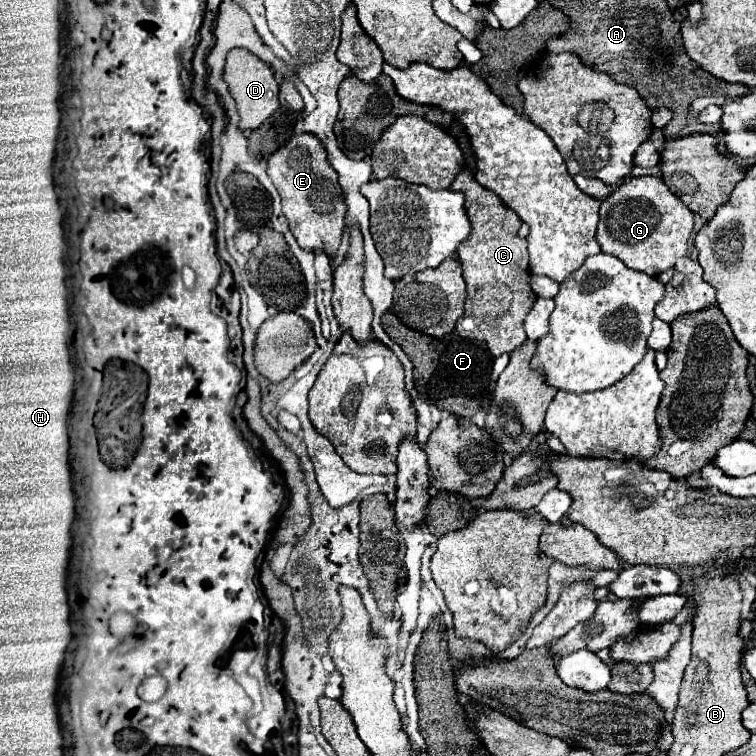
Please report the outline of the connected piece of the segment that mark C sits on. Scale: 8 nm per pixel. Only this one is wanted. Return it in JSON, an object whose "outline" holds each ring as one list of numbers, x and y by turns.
{"outline":[[468,169,458,173,450,189,466,195,466,211,472,221,472,235,458,247,458,259,464,267,468,297,466,311,458,319,456,329,464,339,488,343,490,353,498,357,502,353,510,353,528,339,524,331,524,319,538,299,528,283,527,241,518,237,522,221,518,219,516,211,506,207,502,199,494,195,494,191,482,187]]}

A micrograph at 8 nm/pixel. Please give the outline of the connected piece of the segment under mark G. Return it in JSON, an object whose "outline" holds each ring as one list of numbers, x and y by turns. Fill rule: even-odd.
{"outline":[[632,177,618,185,600,205,600,223,596,241,602,253,618,257,626,267,658,275,674,267,676,259,686,255,686,243,692,235,694,213,666,187,658,177]]}

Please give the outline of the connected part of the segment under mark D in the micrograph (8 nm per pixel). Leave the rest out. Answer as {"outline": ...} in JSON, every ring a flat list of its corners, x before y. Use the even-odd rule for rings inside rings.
{"outline":[[234,49,234,51,228,53,224,79,226,79,226,83,230,87,230,93,236,101,236,105,238,105,238,113,242,117,242,121,240,121,242,131,258,129,270,115,274,115,280,109,278,83,274,79,272,69,264,61,260,61,256,55,252,55,250,51]]}

